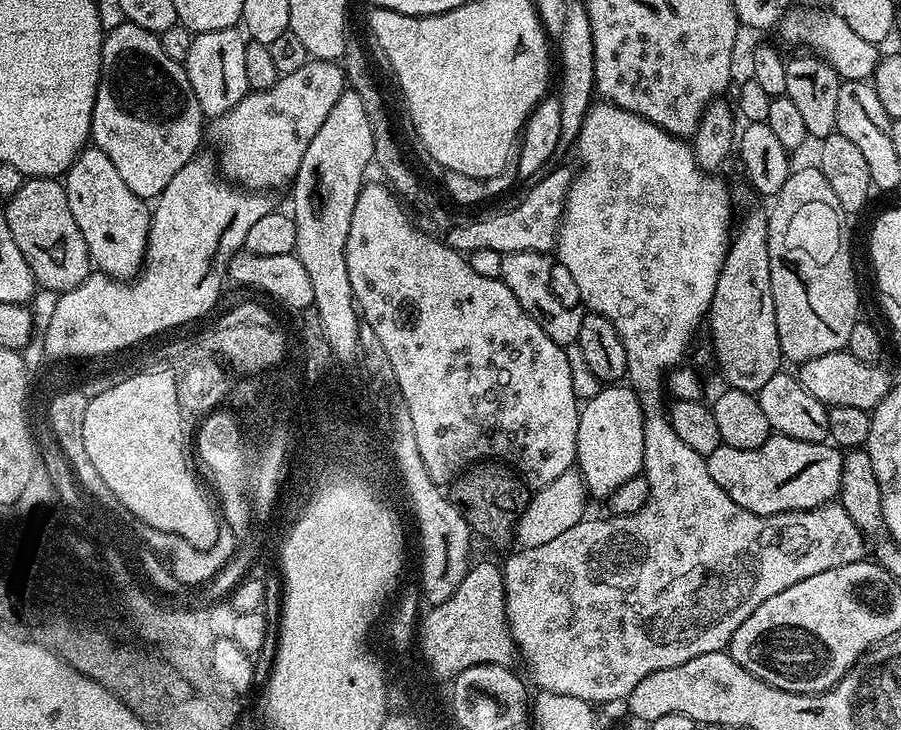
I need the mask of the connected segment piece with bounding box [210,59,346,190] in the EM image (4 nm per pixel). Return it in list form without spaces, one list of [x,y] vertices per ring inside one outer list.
[[[309,59],[302,70],[294,70],[294,74],[281,76],[270,90],[261,92],[249,91],[248,95],[231,108],[226,114],[215,117],[210,124],[210,136],[220,147],[219,163],[228,173],[227,179],[245,190],[272,190],[270,188],[287,189],[298,174],[298,166],[302,166],[302,154],[310,146],[314,134],[318,134],[322,122],[326,122],[328,110],[338,102],[338,98],[346,90],[346,79],[343,67],[331,60]]]

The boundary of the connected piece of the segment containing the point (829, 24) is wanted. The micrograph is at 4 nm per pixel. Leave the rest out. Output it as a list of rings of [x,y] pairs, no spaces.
[[[791,8],[780,18],[778,33],[788,44],[805,44],[809,53],[818,55],[839,74],[841,81],[867,80],[876,75],[882,52],[877,45],[866,42],[840,16],[839,11],[823,12],[820,8]]]

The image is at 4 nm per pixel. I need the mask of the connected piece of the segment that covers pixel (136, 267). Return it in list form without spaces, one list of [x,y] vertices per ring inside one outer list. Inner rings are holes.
[[[95,146],[85,147],[64,173],[62,183],[66,202],[70,202],[70,214],[74,214],[74,222],[78,222],[82,238],[86,238],[93,265],[114,280],[133,279],[143,268],[144,255],[148,253],[148,231],[152,225],[149,205],[122,182],[114,162]]]

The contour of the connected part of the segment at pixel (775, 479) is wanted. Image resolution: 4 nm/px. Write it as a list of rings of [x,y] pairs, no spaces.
[[[772,434],[765,444],[754,450],[738,450],[734,446],[721,444],[720,448],[714,450],[714,454],[710,454],[706,459],[710,478],[714,478],[714,482],[718,482],[718,486],[722,486],[722,490],[726,490],[726,494],[730,494],[730,498],[738,502],[738,506],[742,506],[742,510],[750,510],[759,516],[783,512],[805,512],[823,504],[833,503],[840,494],[844,452],[831,442],[823,444],[798,442],[798,438]]]

